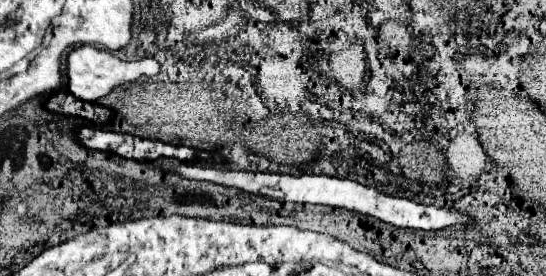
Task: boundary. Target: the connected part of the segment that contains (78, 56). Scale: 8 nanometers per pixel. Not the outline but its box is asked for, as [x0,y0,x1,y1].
[66,46,160,102]

